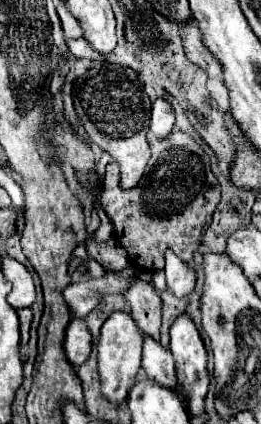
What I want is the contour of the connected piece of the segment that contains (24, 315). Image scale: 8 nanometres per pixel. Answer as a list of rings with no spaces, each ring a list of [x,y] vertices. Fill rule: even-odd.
[[[20,309],[18,319],[20,319],[20,345],[28,345],[28,331],[30,331],[30,323],[32,323],[32,311],[30,309]]]

